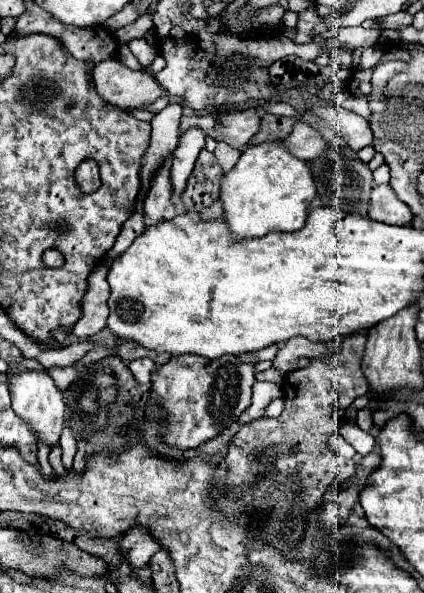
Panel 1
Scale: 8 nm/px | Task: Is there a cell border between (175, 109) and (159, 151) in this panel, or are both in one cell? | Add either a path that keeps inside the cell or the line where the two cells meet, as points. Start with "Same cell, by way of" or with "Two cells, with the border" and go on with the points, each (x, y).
Same cell, by way of (166, 130)

